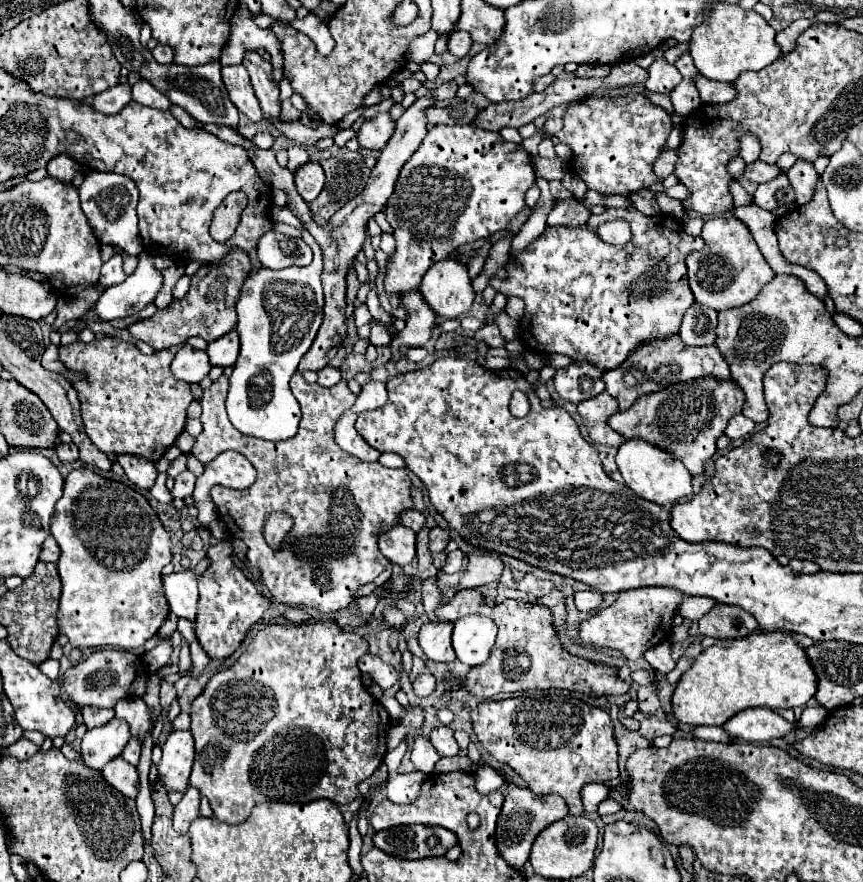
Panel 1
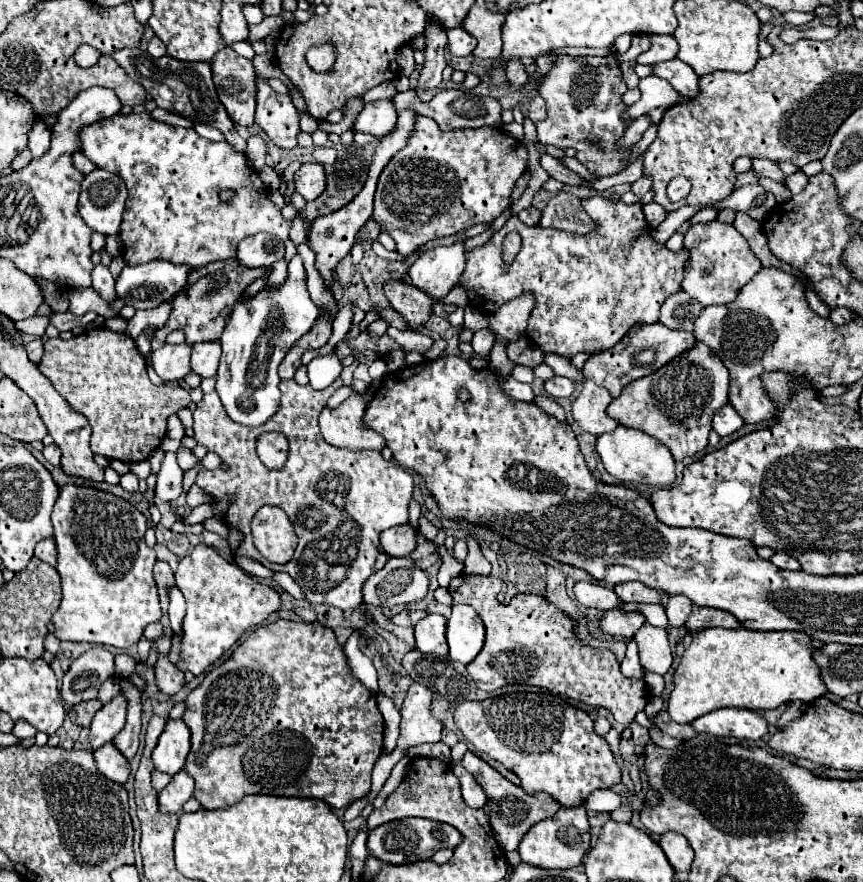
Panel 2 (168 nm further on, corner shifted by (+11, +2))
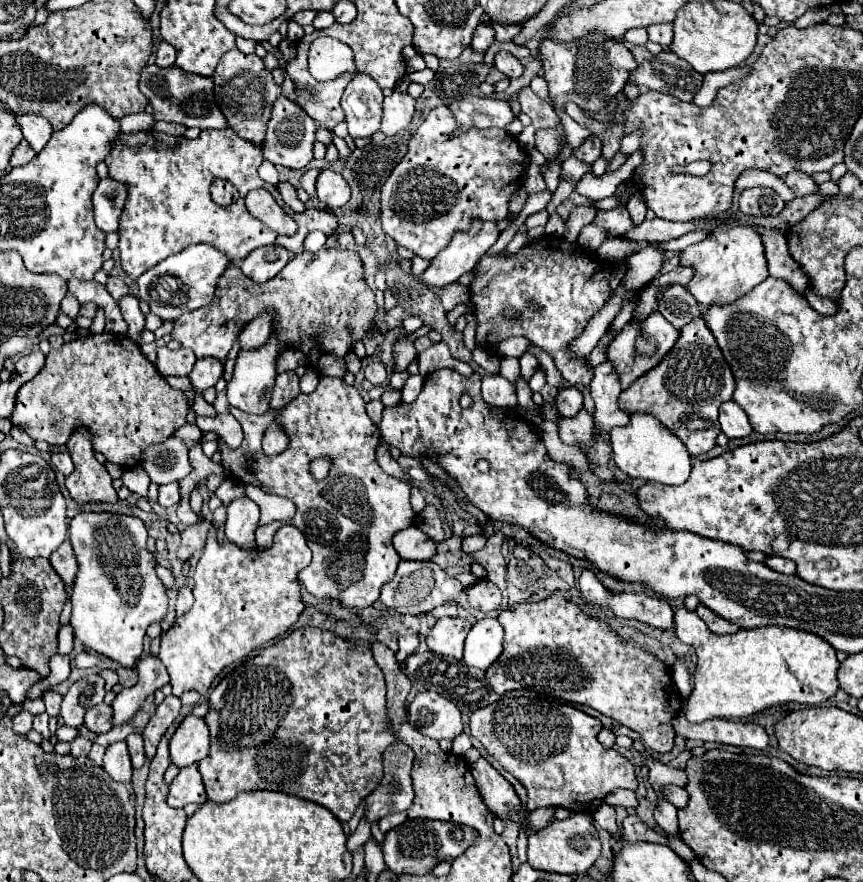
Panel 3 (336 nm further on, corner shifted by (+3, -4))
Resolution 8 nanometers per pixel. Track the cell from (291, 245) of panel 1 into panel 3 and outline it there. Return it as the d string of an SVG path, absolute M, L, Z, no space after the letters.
M266 245L254 249L242 263L240 269L246 277L256 283L266 283L274 277L286 263L290 261L290 253L278 245Z

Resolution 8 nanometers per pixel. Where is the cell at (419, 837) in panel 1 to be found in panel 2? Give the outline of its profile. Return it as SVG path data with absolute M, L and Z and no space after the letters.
M398 819L384 823L372 831L368 831L368 851L372 857L392 863L392 865L406 865L416 861L430 859L438 849L454 849L462 841L462 835L458 829L450 827L448 823L430 821L430 819Z

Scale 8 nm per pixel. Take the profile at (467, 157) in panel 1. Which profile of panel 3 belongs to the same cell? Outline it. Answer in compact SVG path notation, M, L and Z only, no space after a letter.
M440 105L416 129L408 153L382 187L382 229L418 257L434 259L448 247L454 231L468 231L474 219L502 221L510 197L524 183L526 169L528 153L514 135L496 127L460 133L450 109Z

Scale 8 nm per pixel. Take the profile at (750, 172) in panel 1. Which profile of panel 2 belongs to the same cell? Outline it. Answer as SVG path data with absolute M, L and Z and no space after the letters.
M754 159L752 169L754 169L754 173L758 173L760 177L770 177L772 181L780 181L780 183L784 183L784 179L786 179L786 175L780 171L778 163L774 163L774 161Z

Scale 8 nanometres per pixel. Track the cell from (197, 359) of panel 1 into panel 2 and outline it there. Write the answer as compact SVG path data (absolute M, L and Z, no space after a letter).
M162 345L156 351L148 353L150 367L166 381L182 379L190 373L190 345Z

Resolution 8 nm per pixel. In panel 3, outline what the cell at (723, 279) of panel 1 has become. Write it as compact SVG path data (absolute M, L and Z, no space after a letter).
M746 225L718 227L704 241L686 247L680 253L680 263L694 269L694 277L686 287L704 307L730 305L768 277L760 235Z

